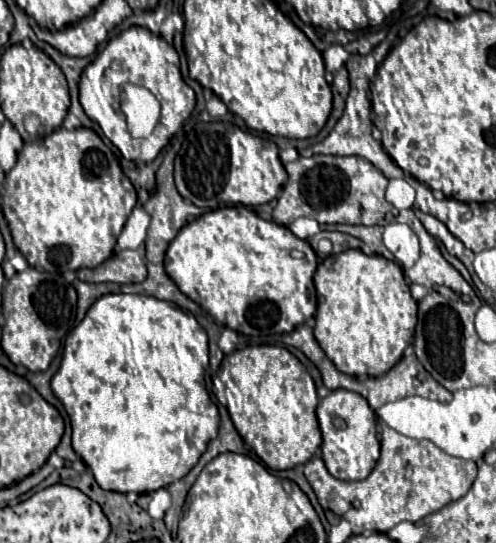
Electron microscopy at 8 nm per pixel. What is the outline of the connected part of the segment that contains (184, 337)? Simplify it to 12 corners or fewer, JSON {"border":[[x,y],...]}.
{"border":[[103,295],[53,393],[99,487],[157,491],[215,439],[208,336]]}

